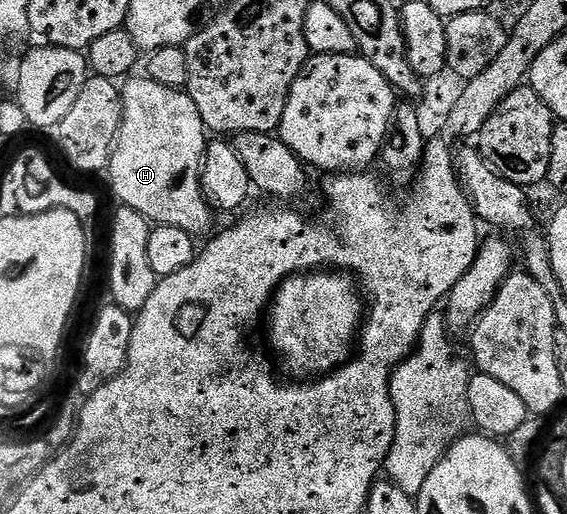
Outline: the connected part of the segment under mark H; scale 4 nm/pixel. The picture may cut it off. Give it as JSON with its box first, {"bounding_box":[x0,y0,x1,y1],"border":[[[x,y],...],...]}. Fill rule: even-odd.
{"bounding_box":[109,76,214,236],"border":[[[147,76],[137,77],[130,77],[124,83],[126,86],[120,87],[121,127],[117,144],[109,157],[109,186],[121,206],[139,212],[150,223],[183,228],[183,232],[194,236],[208,235],[214,225],[214,211],[201,196],[201,161],[205,159],[207,131],[199,116],[199,108],[195,108],[195,100],[191,100],[185,90],[163,88],[163,84],[155,84],[155,80]]]}

